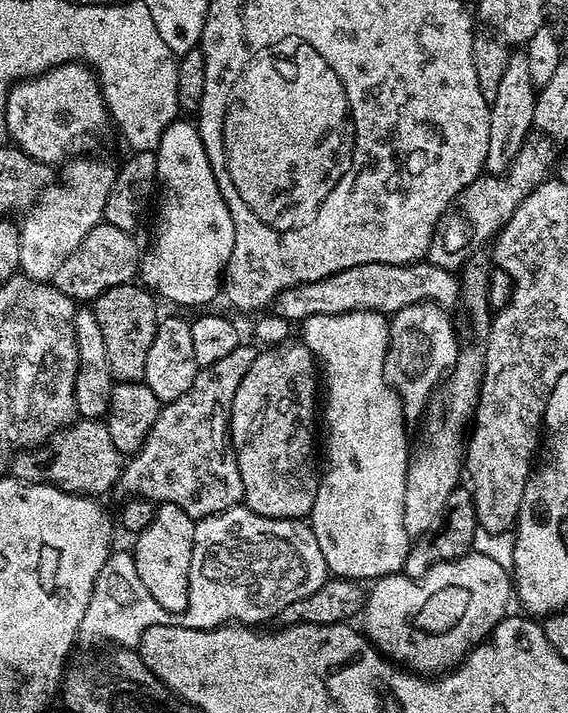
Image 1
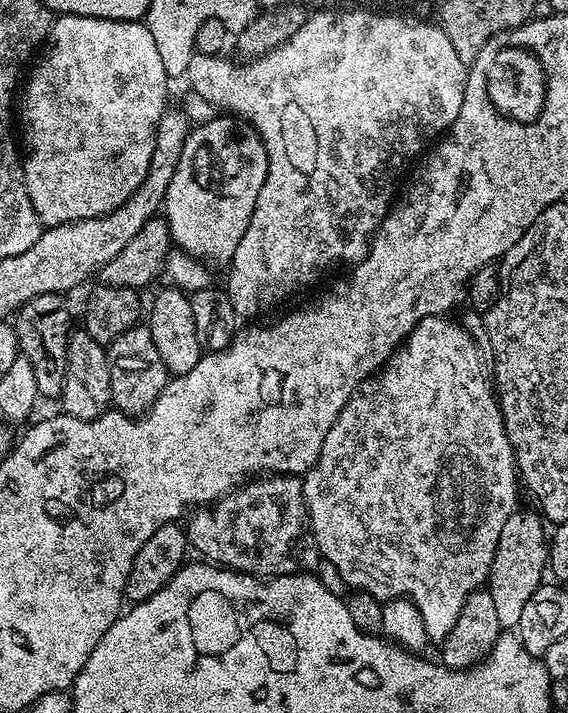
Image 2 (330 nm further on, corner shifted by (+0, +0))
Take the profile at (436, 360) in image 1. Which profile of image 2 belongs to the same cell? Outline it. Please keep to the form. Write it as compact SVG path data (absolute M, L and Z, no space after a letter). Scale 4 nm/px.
M428 316L425 320L420 320L418 326L414 326L414 330L407 338L405 338L400 347L393 352L392 357L384 363L383 368L375 373L367 382L360 385L356 392L346 402L346 406L342 406L342 410L338 414L338 418L334 422L334 426L330 426L330 430L326 434L326 438L322 442L322 450L317 454L317 462L309 472L303 473L304 482L304 501L308 507L308 522L312 526L312 537L316 539L316 548L320 551L321 557L325 561L328 560L336 567L336 572L349 584L357 593L371 597L375 601L383 602L386 600L409 600L411 604L418 610L421 615L422 622L425 626L425 632L429 641L439 642L446 638L446 634L450 632L450 626L454 626L454 622L458 620L458 614L462 612L462 606L466 602L466 598L472 592L477 591L487 581L488 571L494 562L494 554L498 546L498 534L502 534L502 526L506 526L506 518L510 518L512 513L517 511L516 504L516 484L518 488L518 473L516 470L516 456L512 452L512 442L509 436L504 433L504 419L500 417L500 406L498 398L494 393L493 385L490 383L489 377L486 375L486 368L480 365L480 354L476 350L474 338L459 324L454 324L444 316Z

